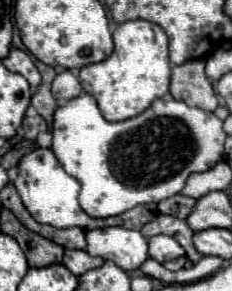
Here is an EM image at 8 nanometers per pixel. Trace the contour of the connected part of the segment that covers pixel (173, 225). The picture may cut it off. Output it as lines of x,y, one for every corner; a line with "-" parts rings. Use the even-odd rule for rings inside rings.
156,215
156,221
150,221
148,225
142,227
142,235
146,239
150,239
154,235
160,235
160,233
174,237
184,247
184,251
186,251
186,255
192,263
200,261
202,255
192,245
194,231
188,227
188,223
184,219
178,219
178,217
172,217
172,215

